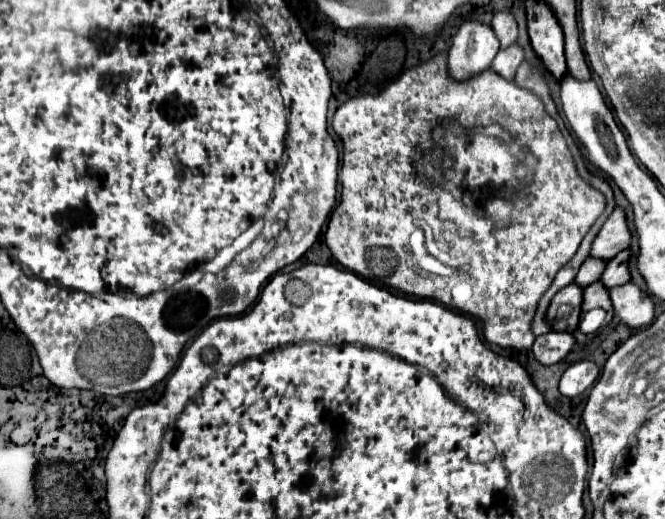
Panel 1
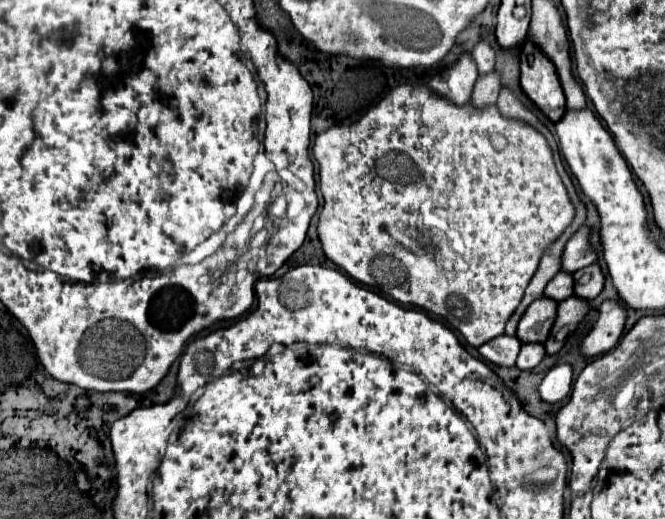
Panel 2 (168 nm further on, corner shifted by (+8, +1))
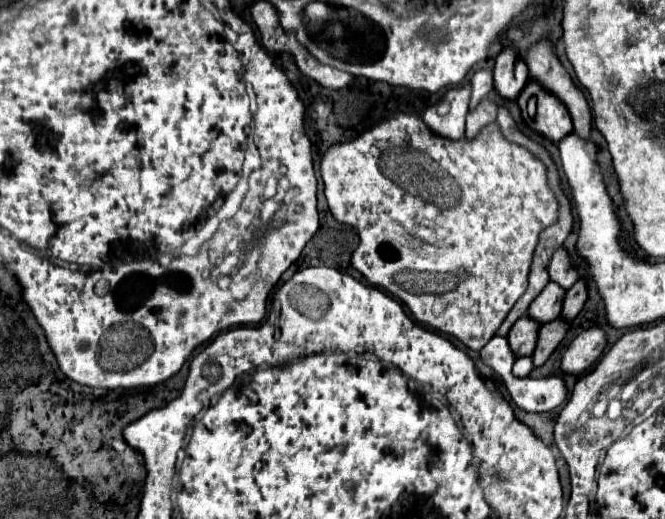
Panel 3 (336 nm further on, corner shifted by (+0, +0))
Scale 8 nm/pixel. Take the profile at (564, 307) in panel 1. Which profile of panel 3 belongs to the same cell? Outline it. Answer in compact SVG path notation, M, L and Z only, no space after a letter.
M528 315L514 323L512 331L508 333L508 341L510 341L510 347L516 353L516 357L534 353L536 343L538 343L538 331L540 331L540 323L532 317L528 319Z

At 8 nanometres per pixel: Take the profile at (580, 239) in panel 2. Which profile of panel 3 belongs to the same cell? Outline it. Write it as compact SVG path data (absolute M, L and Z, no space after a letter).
M560 247L554 253L548 271L550 271L550 281L558 283L564 289L570 289L578 281L578 277L580 277L578 267L572 265L572 259L570 259L570 255L568 255L568 251L564 247Z

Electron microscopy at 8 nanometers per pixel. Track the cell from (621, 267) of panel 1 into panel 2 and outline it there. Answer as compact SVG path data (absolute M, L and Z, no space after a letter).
M598 264L586 266L574 274L574 296L582 300L594 300L604 286L604 274Z

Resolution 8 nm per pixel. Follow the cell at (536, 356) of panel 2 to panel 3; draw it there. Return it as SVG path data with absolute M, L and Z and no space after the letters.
M520 357L520 359L516 359L516 363L514 363L514 375L516 377L528 377L530 375L530 371L534 369L534 363L532 363L532 357Z

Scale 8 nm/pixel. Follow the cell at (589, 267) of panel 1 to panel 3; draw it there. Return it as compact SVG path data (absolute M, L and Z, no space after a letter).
M548 283L544 287L544 291L532 301L532 305L528 309L528 315L534 317L540 323L548 323L548 321L560 317L564 295L566 295L566 291L562 291L560 285Z

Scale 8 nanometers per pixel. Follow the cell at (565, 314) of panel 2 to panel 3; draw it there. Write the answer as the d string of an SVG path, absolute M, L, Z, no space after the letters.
M558 317L552 323L544 323L540 327L540 339L538 339L536 351L532 353L536 367L540 367L540 365L544 365L548 361L548 357L554 353L554 349L566 337L568 329L570 329L570 321L566 321L564 317Z

